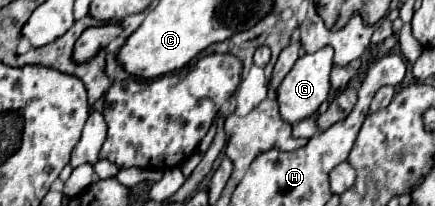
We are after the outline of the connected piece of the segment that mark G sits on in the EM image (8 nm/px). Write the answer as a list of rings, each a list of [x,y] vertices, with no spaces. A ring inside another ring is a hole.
[[[322,48],[314,54],[304,54],[296,60],[294,68],[288,72],[288,76],[282,80],[278,88],[278,104],[280,104],[280,116],[288,124],[298,124],[304,118],[310,118],[320,104],[328,98],[330,94],[330,70],[334,66],[332,62],[332,48]]]

